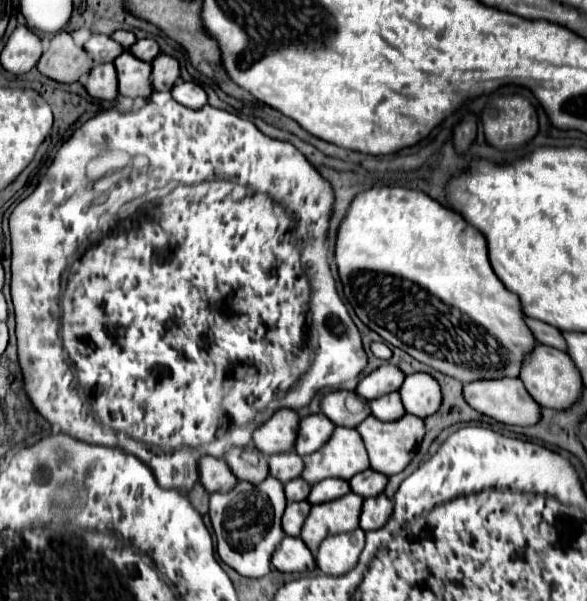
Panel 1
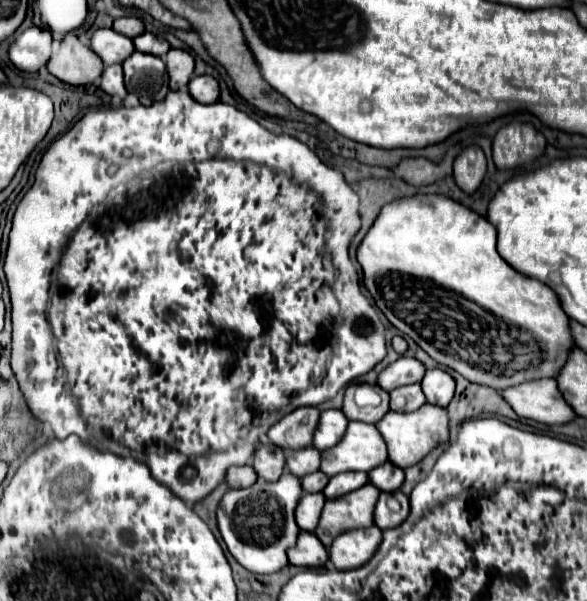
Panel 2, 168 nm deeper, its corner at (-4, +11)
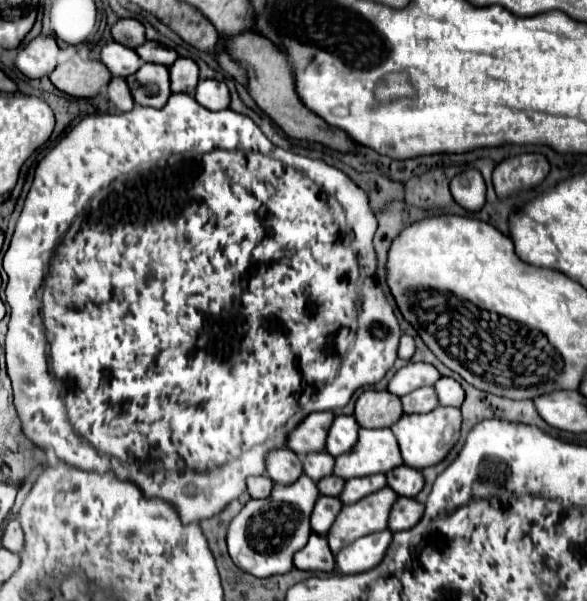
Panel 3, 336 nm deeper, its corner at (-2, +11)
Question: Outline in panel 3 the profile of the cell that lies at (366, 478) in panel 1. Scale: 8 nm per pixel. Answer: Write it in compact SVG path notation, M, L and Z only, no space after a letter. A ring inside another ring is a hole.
M397 466L391 472L387 472L385 476L387 476L387 486L391 490L395 490L399 496L413 498L423 488L423 476L415 468Z

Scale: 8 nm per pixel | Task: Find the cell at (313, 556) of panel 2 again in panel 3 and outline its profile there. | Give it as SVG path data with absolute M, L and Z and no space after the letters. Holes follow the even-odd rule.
M311 534L305 548L295 552L293 564L299 570L313 570L313 572L331 572L335 568L335 558L327 548L327 540L319 534Z

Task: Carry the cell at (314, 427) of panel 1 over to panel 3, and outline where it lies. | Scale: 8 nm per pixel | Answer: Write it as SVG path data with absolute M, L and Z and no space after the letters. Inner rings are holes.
M335 416L329 436L327 436L327 452L331 456L339 456L343 452L351 450L351 444L355 444L359 424L355 422L353 416Z

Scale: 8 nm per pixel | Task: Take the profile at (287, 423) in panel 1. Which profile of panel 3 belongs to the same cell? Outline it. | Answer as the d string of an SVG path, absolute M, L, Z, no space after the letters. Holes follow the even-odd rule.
M311 412L287 434L287 448L293 450L297 456L325 450L325 438L331 420L333 412Z

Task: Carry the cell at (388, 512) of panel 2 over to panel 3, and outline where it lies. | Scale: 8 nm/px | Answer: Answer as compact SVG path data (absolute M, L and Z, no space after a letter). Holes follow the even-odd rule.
M397 498L389 514L389 530L391 532L409 530L419 522L421 514L423 514L423 504L415 502L413 498Z

